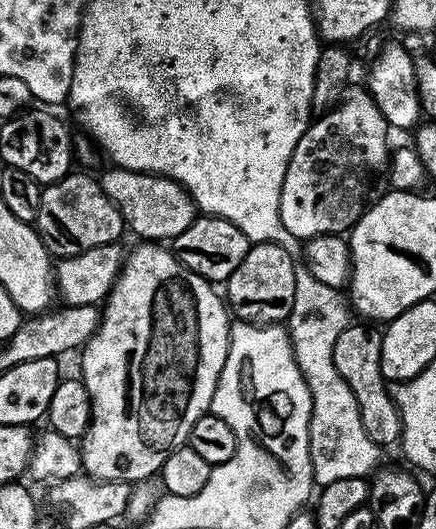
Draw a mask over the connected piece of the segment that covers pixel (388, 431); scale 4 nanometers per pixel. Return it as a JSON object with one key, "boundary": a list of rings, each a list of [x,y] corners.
{"boundary":[[[348,324],[342,331],[337,342],[333,345],[333,363],[341,377],[357,398],[357,405],[361,410],[361,423],[369,439],[380,447],[388,447],[402,438],[402,423],[400,421],[399,408],[394,396],[389,395],[388,382],[381,373],[380,345],[382,336],[378,332],[367,331],[361,325]]]}

